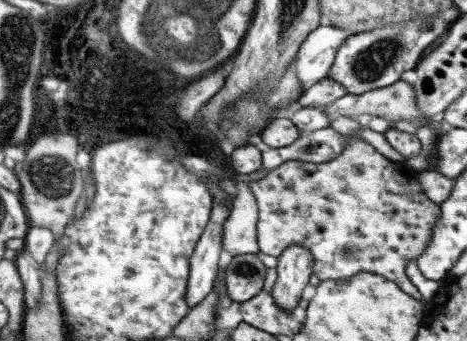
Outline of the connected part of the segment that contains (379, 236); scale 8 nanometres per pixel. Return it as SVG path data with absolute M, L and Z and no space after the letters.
M340 116L329 122L329 128L336 131L336 133L344 134L344 137L350 137L350 140L346 142L346 146L344 146L344 150L342 150L340 156L336 158L332 158L329 162L326 163L306 163L300 161L287 161L280 166L274 168L273 170L268 171L264 178L260 178L260 180L254 180L247 182L248 188L250 189L250 193L252 193L252 197L254 197L254 201L256 201L257 207L257 221L256 221L256 242L259 252L262 254L268 254L268 256L274 256L274 258L278 258L281 252L291 244L299 244L306 248L306 250L310 251L312 255L312 272L314 276L320 281L328 280L334 281L337 279L348 279L354 274L359 273L371 273L383 276L387 281L394 282L396 286L403 293L406 293L408 296L415 298L416 300L422 300L421 294L417 291L417 288L409 281L409 278L404 274L404 269L406 269L406 265L410 263L410 261L414 261L418 259L418 256L425 251L427 244L431 239L431 228L434 226L436 219L439 217L439 208L438 204L432 204L426 196L424 196L424 192L422 192L422 188L419 185L419 178L417 172L413 169L410 169L405 162L396 162L390 161L384 156L380 155L378 152L375 152L364 140L360 140L360 138L356 138L354 134L356 131L362 130L357 125L356 121L352 119Z

